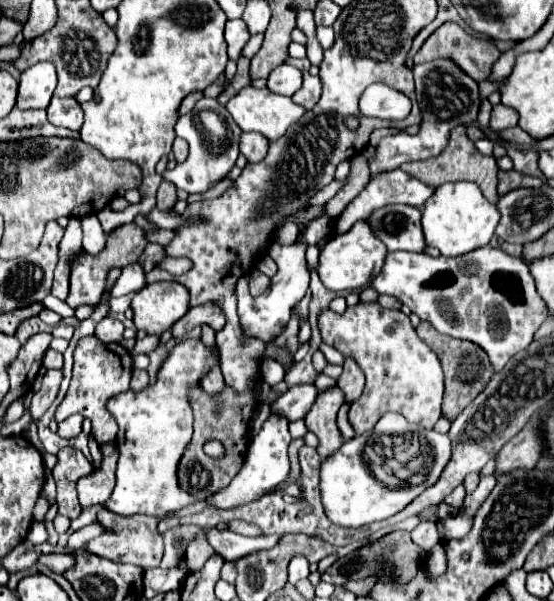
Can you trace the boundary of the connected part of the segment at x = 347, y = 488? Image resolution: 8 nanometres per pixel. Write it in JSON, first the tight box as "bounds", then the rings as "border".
{"bounds":[321,431,451,527],"border":[[[419,431],[427,439],[427,455],[431,461],[427,461],[427,473],[425,479],[419,485],[409,485],[401,489],[389,489],[381,481],[373,477],[371,471],[367,471],[367,463],[363,463],[363,443],[367,443],[367,435],[359,435],[353,439],[347,439],[333,455],[321,461],[321,501],[325,515],[331,523],[339,527],[363,527],[371,525],[375,521],[383,521],[395,513],[399,513],[403,507],[411,503],[419,493],[423,493],[427,487],[431,487],[437,477],[441,475],[443,467],[447,465],[447,459],[451,457],[451,443],[447,435],[435,433],[435,431]]]}

